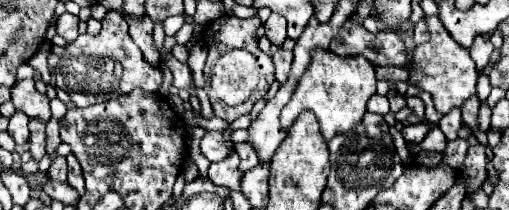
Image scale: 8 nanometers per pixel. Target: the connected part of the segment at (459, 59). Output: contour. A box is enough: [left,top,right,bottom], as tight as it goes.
[408,16,478,114]

